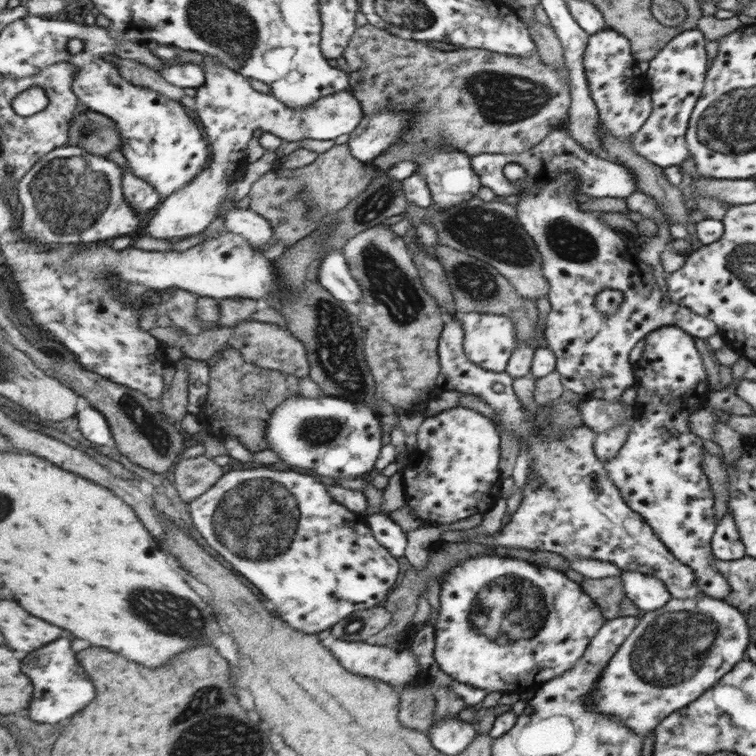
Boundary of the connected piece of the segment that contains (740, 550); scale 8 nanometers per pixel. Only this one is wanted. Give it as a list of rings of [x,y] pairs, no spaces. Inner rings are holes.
[[[730,512],[718,522],[717,530],[713,534],[712,547],[716,558],[723,561],[740,560],[747,555],[745,543]]]

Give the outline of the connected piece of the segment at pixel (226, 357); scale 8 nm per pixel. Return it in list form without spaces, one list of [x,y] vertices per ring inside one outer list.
[[[226,347],[222,350],[222,359],[212,366],[211,379],[206,426],[210,426],[212,432],[226,432],[228,437],[242,440],[254,452],[272,450],[267,429],[270,418],[274,418],[275,411],[291,397],[300,396],[294,375],[264,369],[247,360],[241,350]]]

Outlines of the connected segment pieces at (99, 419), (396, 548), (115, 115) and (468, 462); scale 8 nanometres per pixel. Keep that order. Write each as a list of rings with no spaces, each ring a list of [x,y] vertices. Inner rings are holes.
[[[90,406],[80,412],[78,419],[82,433],[92,442],[96,442],[98,446],[118,447],[110,421],[100,410]]]
[[[386,513],[367,514],[366,519],[377,541],[382,546],[387,547],[394,558],[404,558],[408,544],[407,534],[404,533],[404,530],[392,521]]]
[[[88,50],[81,53],[70,54],[70,63],[76,63],[80,67],[77,81],[74,82],[74,90],[77,91],[81,102],[90,109],[94,109],[102,114],[112,117],[120,125],[120,133],[124,139],[122,152],[130,164],[129,168],[143,180],[154,185],[160,194],[162,200],[166,201],[176,193],[186,188],[186,185],[194,181],[198,176],[205,173],[210,160],[210,148],[208,148],[208,138],[204,138],[202,128],[198,122],[184,110],[181,102],[176,102],[172,98],[150,87],[138,86],[137,83],[130,82],[129,79],[121,73],[121,70],[114,63],[92,54]]]
[[[457,406],[452,409],[444,410],[439,414],[431,417],[425,417],[421,426],[417,430],[418,436],[418,448],[415,452],[407,453],[407,467],[402,470],[403,480],[405,482],[405,496],[407,504],[412,509],[412,513],[418,517],[421,521],[426,521],[428,524],[434,525],[440,524],[452,524],[452,522],[460,522],[476,514],[488,513],[500,498],[500,469],[498,468],[498,462],[501,462],[500,454],[500,438],[498,438],[497,425],[486,415],[482,415],[478,411],[469,410],[465,407]]]

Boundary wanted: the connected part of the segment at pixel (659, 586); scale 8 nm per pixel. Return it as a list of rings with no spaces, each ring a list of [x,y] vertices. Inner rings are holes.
[[[634,571],[620,573],[626,596],[639,609],[652,611],[669,604],[673,596],[662,579]]]

